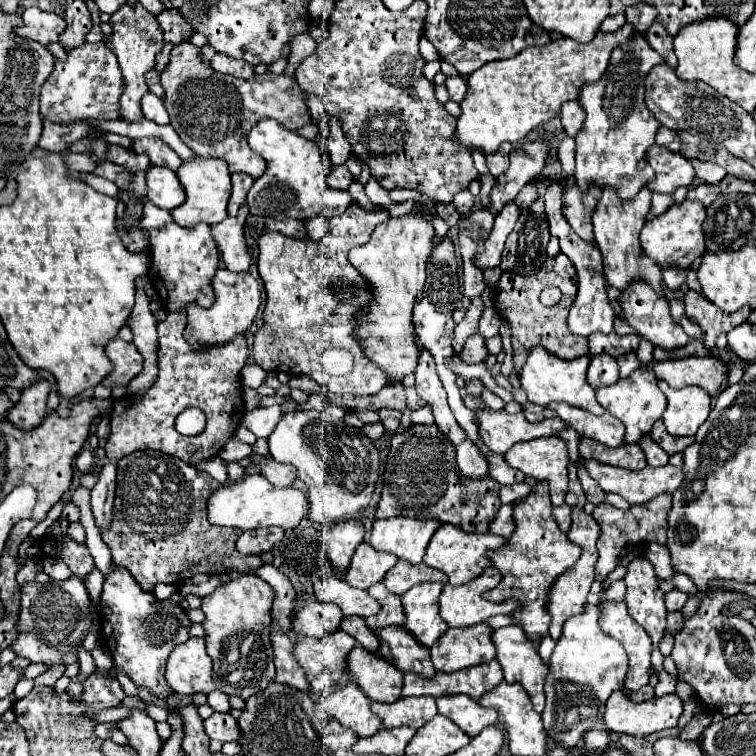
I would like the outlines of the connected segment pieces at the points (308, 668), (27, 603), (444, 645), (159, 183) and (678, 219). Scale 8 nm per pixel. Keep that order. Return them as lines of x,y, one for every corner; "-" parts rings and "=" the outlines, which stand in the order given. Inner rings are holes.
334,631
322,639
302,637
294,645
294,659
306,671
311,692
319,695
332,693
333,685
346,675
344,659
354,645
356,639
344,635
344,631
=
70,577
66,581
50,581
46,585
30,581
22,585
22,611
18,621
18,639
12,649
20,655
30,659
32,663
44,665
70,665
76,657
76,647
84,641
92,619
88,615
88,589
84,579
=
486,623
462,629
448,629
432,647
430,659
436,671
454,673
472,665
492,661
496,649
492,647
492,629
=
150,167
146,173
148,193
146,197
160,209
176,209
184,203
186,195
174,171
168,167
=
686,199
680,205
670,205
662,215
646,221
640,243
646,255
654,259
662,269
666,267
682,267
688,269
694,259
702,257
706,251
706,237
702,231
702,223
706,219
706,207
700,201

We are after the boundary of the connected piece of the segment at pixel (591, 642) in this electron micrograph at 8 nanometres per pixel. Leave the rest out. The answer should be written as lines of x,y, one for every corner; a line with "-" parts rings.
586,605
582,615
568,619
550,659
550,673
544,689
546,709
542,713
542,721
548,737
566,749
576,747
582,733
598,727
604,717
606,699
614,691
622,689
628,671
628,655
624,647
600,631
598,617
600,609

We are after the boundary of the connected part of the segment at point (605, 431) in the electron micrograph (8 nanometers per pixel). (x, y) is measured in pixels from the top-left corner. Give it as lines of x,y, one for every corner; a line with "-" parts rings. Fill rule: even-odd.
550,403
550,409
556,411
556,415
572,427
580,437
596,439
598,443
606,447
620,447
624,445
624,425
614,415
592,415
584,409
572,407
568,403

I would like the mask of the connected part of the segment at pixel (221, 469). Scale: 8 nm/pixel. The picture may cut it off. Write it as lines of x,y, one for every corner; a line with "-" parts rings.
206,459
206,461
198,463
196,467
210,473
218,483
226,481
226,463
222,459

